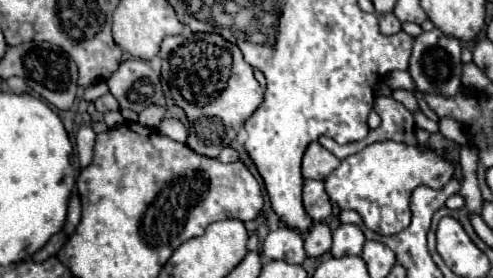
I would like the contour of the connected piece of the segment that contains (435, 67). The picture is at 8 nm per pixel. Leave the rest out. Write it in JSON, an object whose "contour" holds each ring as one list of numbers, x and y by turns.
{"contour":[[439,29,415,37,411,59,409,59,409,73,419,91,435,93,441,97,455,97,461,91,461,69,463,69,461,45,457,39,445,37]]}

